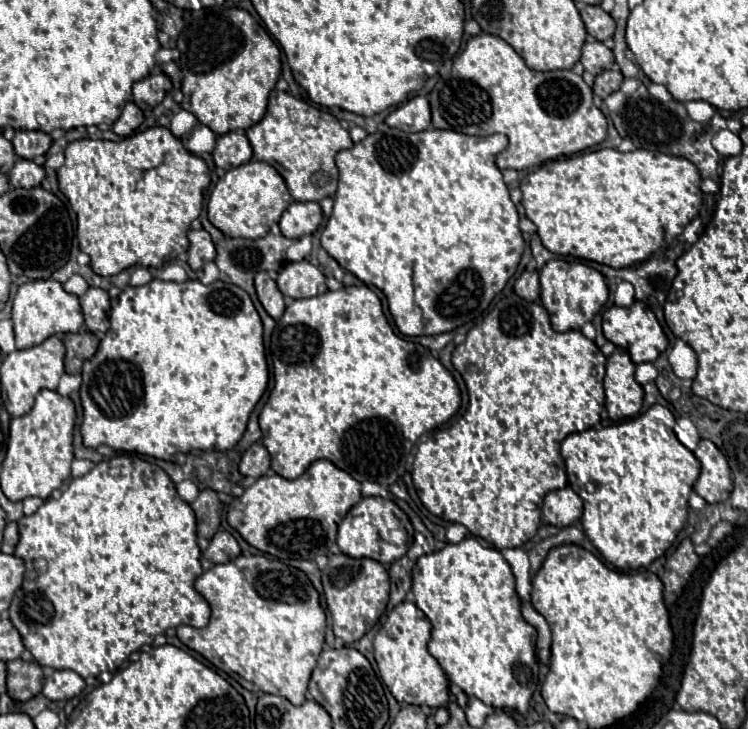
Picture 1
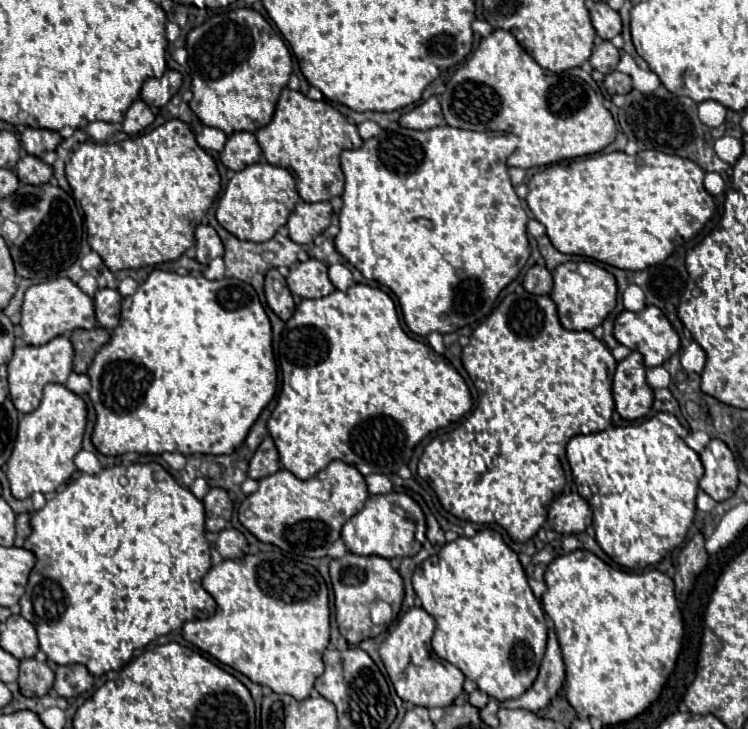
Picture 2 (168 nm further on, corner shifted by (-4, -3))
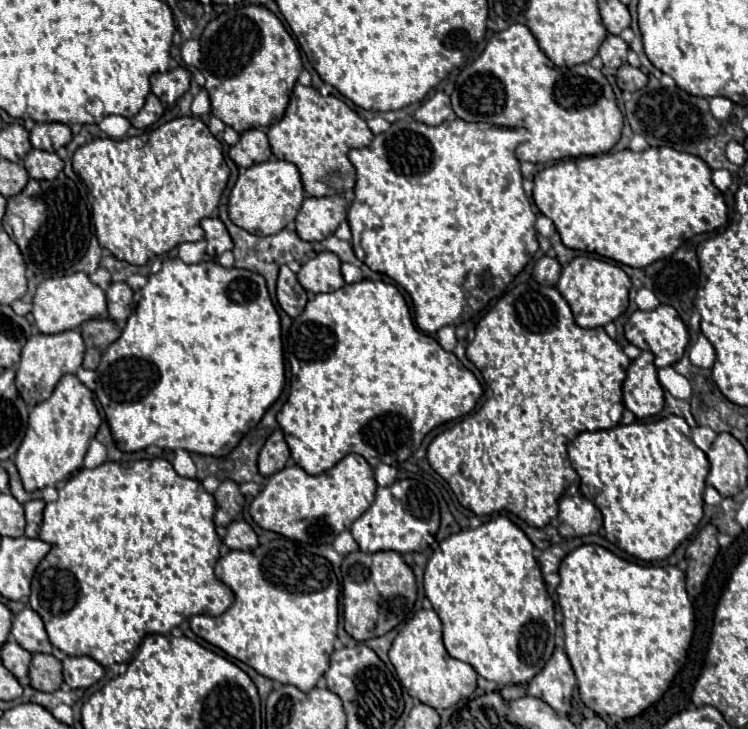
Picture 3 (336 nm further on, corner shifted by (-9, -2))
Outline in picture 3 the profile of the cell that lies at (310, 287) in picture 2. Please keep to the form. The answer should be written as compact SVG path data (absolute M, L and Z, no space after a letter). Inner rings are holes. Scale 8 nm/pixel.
M323 251L301 265L297 279L303 285L303 289L311 291L311 293L337 291L345 285L339 267L341 267L339 257L335 253Z

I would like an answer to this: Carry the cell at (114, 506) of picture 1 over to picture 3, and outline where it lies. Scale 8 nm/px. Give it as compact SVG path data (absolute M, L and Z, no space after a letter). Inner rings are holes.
M157 457L157 459L135 461L129 467L123 467L119 463L103 463L95 469L81 469L75 477L71 477L69 481L59 485L57 491L59 491L57 501L45 505L43 525L41 525L41 533L39 533L39 539L49 543L51 551L37 567L33 583L31 583L31 595L29 595L29 605L31 605L31 609L35 609L35 613L39 613L39 617L43 617L43 623L45 623L45 629L47 629L47 635L49 635L49 641L53 647L61 649L69 657L87 655L87 657L95 659L99 665L111 667L115 663L129 661L135 655L135 649L141 645L143 637L147 637L151 633L165 635L173 627L187 621L191 615L197 615L197 613L223 615L229 609L229 605L233 601L233 593L221 581L217 581L213 575L213 567L219 559L219 547L221 547L217 533L213 537L215 499L213 499L213 495L209 495L203 489L203 485L199 481L179 477L169 461Z

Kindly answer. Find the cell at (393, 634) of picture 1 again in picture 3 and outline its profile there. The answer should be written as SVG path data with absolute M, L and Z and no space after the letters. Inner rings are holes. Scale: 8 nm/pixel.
M421 609L405 623L389 649L389 659L407 693L421 703L431 705L433 709L451 707L457 701L469 697L477 687L475 669L469 663L449 657L449 653L445 651L441 641L441 621L433 609Z

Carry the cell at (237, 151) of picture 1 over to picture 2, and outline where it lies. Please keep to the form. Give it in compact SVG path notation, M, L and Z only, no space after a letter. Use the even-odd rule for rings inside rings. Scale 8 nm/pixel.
M234 132L228 136L228 142L220 152L220 160L230 170L244 170L250 164L260 162L262 150L256 142L256 136L250 136L250 132Z

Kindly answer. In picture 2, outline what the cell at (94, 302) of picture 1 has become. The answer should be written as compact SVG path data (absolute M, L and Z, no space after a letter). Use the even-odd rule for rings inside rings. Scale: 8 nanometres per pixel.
M100 288L94 296L98 326L106 330L114 330L120 322L120 304L122 304L122 296L118 290Z

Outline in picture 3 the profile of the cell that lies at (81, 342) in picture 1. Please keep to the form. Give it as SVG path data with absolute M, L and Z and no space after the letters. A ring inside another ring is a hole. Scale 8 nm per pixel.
M99 319L85 321L79 327L79 331L81 331L81 337L83 337L85 347L87 347L85 359L83 359L83 367L85 369L97 369L103 351L107 349L107 345L117 341L121 331L117 329L117 325L111 319L105 319L105 321L99 321Z

